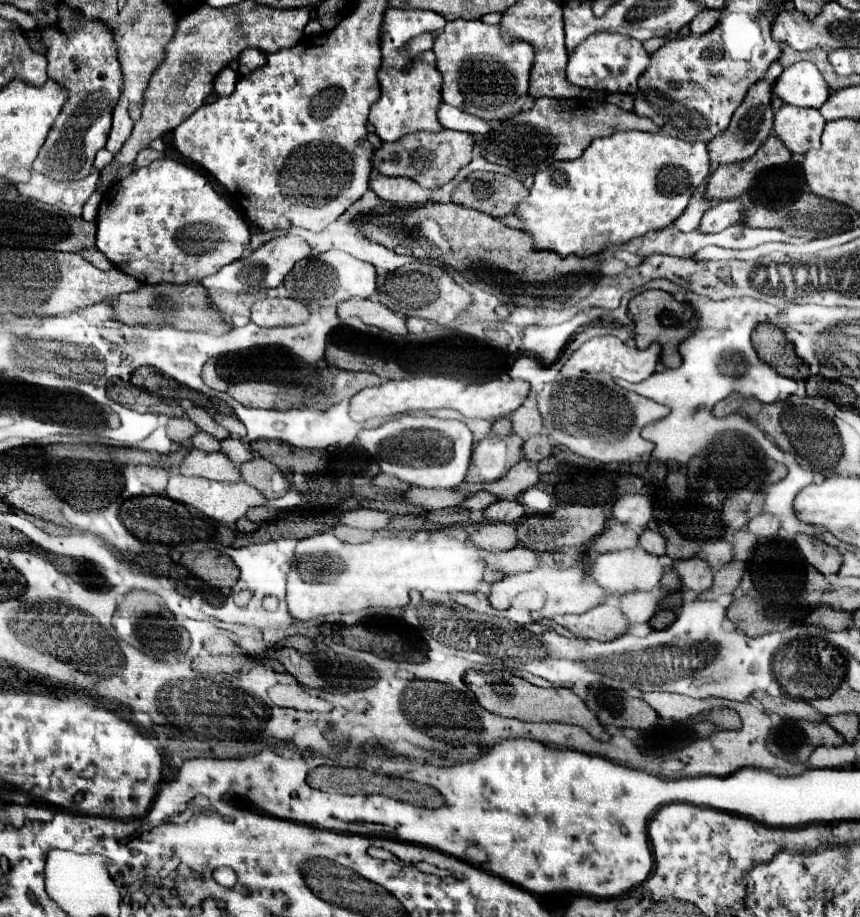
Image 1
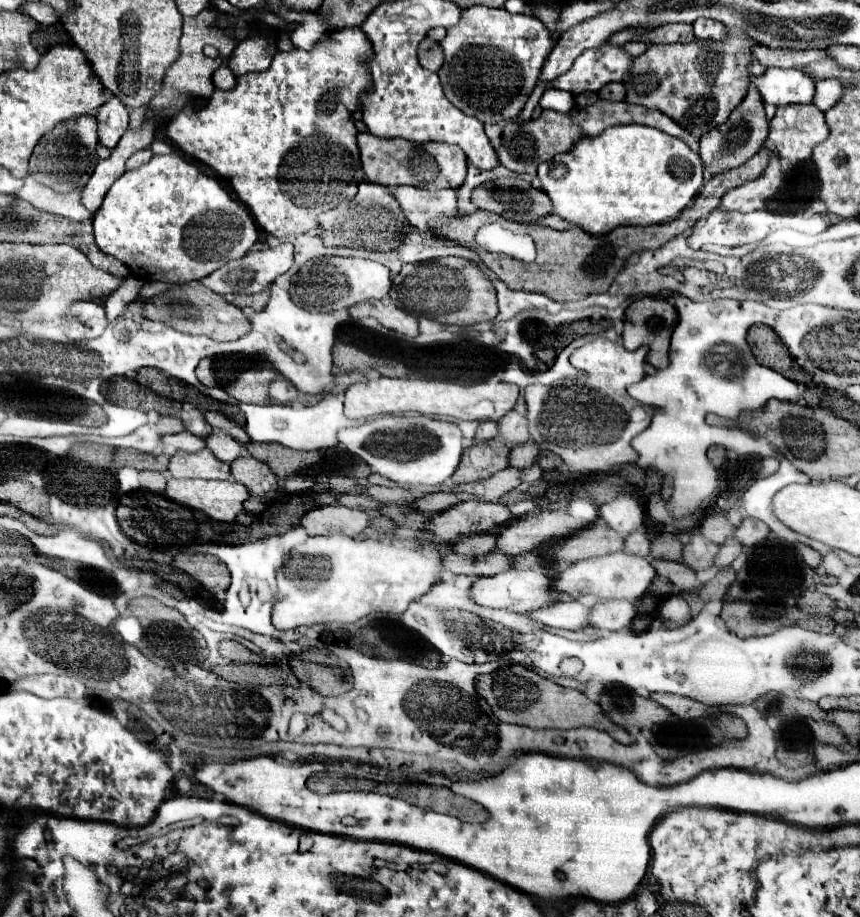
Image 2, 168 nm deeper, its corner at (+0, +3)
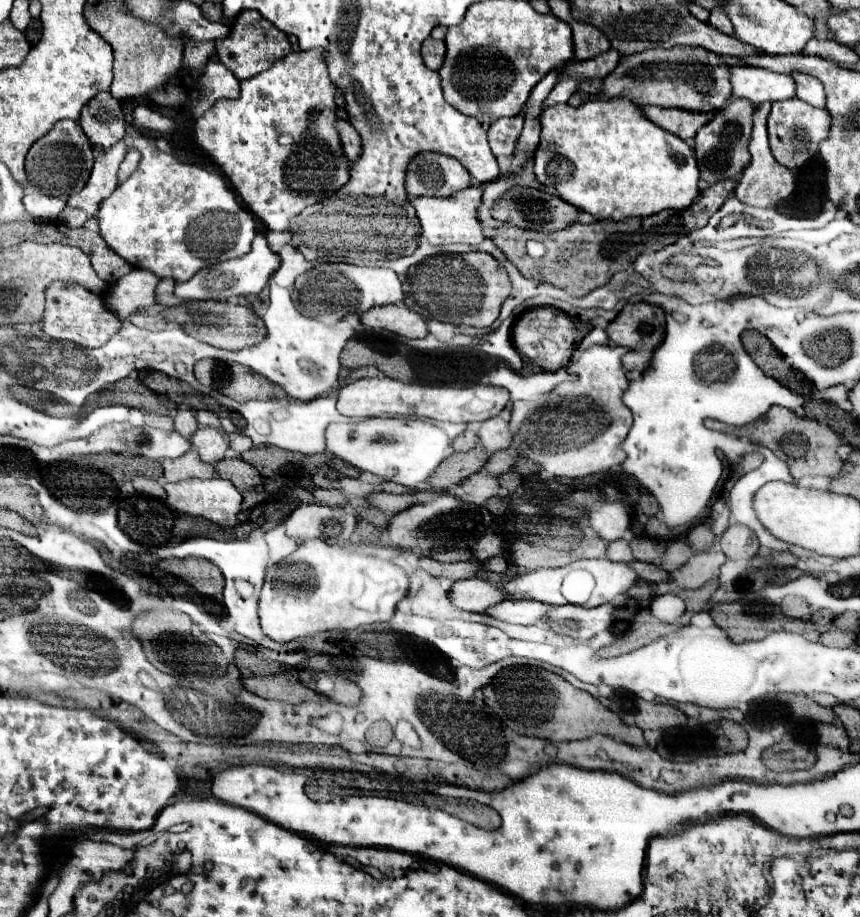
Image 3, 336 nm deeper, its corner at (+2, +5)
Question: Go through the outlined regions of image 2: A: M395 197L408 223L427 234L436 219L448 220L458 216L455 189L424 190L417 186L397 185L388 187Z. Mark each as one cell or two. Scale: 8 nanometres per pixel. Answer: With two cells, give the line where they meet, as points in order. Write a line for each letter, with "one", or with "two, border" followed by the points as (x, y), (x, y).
A: one

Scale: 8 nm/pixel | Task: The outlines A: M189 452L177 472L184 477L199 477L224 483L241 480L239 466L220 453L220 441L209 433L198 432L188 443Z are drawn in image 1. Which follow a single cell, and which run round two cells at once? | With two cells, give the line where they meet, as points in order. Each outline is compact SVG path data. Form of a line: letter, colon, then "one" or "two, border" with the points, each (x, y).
A: two, border (190, 448), (194, 447), (204, 451), (219, 451)

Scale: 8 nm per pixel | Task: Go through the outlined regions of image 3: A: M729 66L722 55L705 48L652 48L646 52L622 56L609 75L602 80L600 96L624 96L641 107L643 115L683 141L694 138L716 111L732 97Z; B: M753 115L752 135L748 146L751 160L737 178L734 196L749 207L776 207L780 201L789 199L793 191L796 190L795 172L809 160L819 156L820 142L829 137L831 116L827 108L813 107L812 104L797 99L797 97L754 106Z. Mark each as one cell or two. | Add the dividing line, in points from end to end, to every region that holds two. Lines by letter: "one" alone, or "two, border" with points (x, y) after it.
A: two, border (641, 107), (653, 104), (662, 107), (681, 107), (690, 111), (715, 111)
B: two, border (772, 103), (766, 122), (769, 149), (782, 165), (794, 172)

